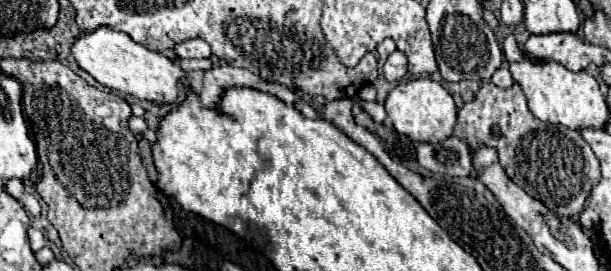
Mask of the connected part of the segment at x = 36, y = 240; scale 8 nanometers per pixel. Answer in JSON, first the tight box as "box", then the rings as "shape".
{"box":[27,227,47,251],"shape":[[[29,227],[29,229],[27,229],[27,233],[29,233],[29,241],[31,241],[31,249],[33,249],[33,251],[39,251],[41,247],[45,247],[45,245],[47,245],[47,239],[43,237],[43,233],[41,233],[39,229]]]}

